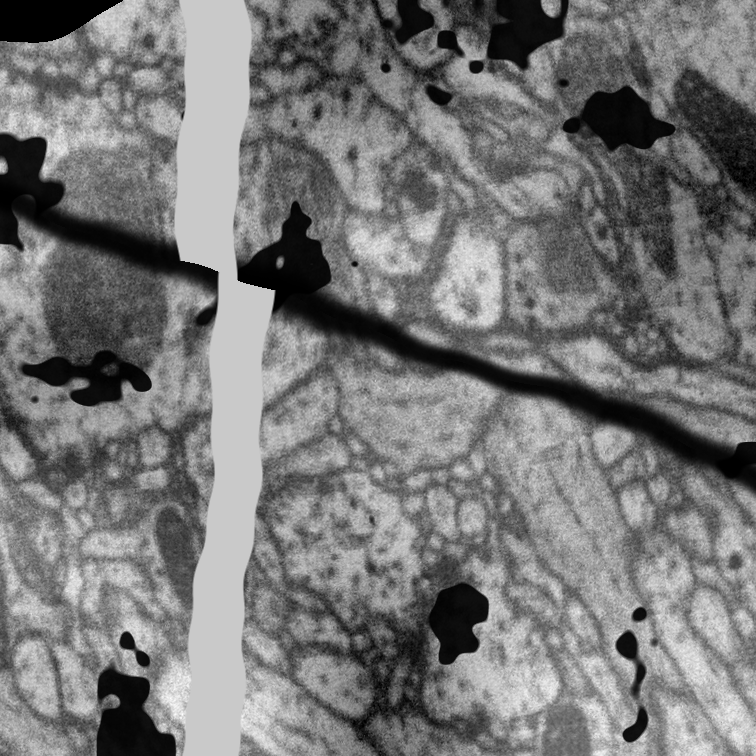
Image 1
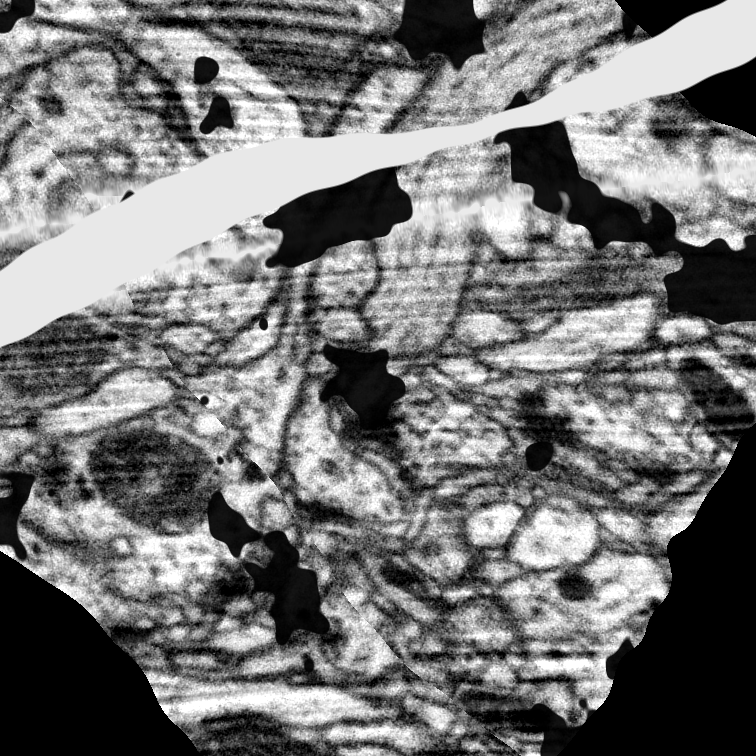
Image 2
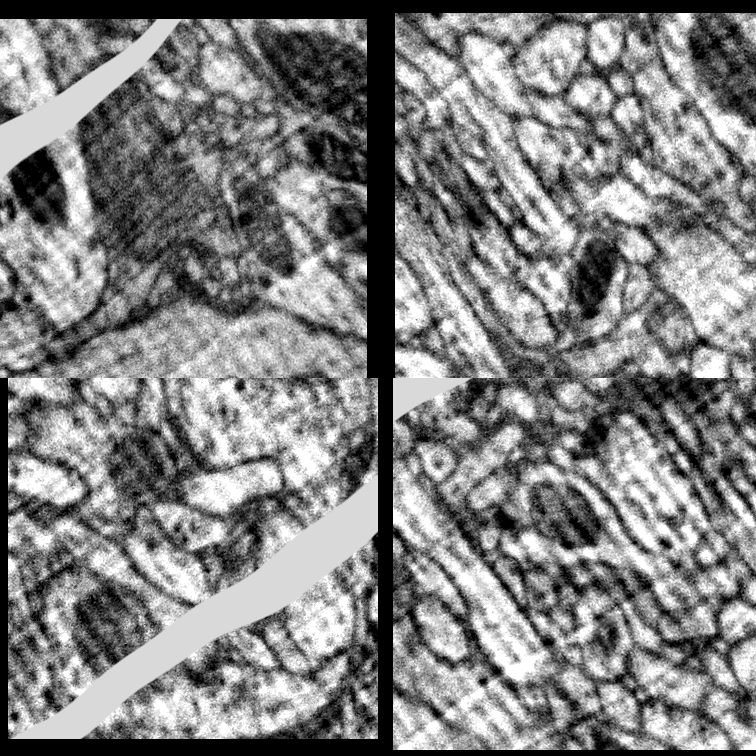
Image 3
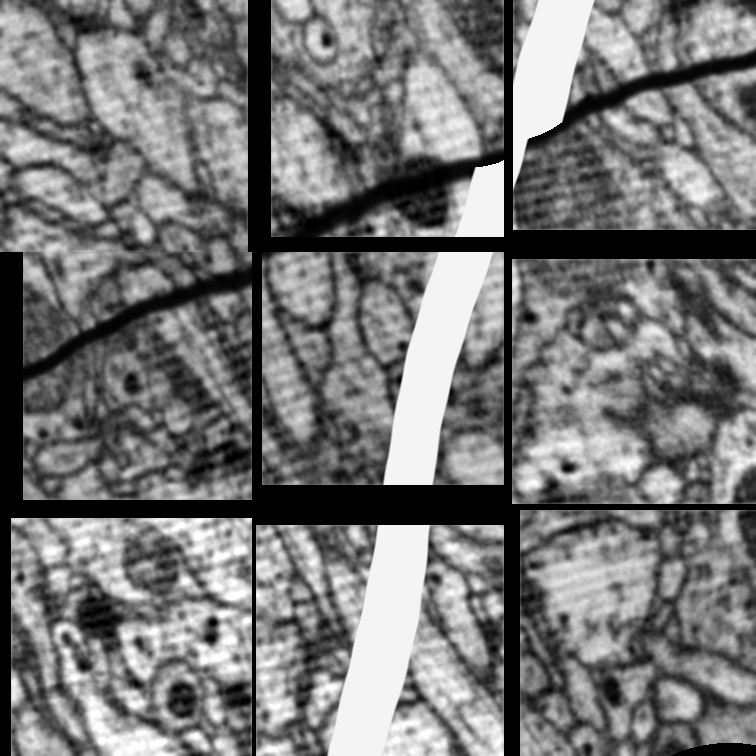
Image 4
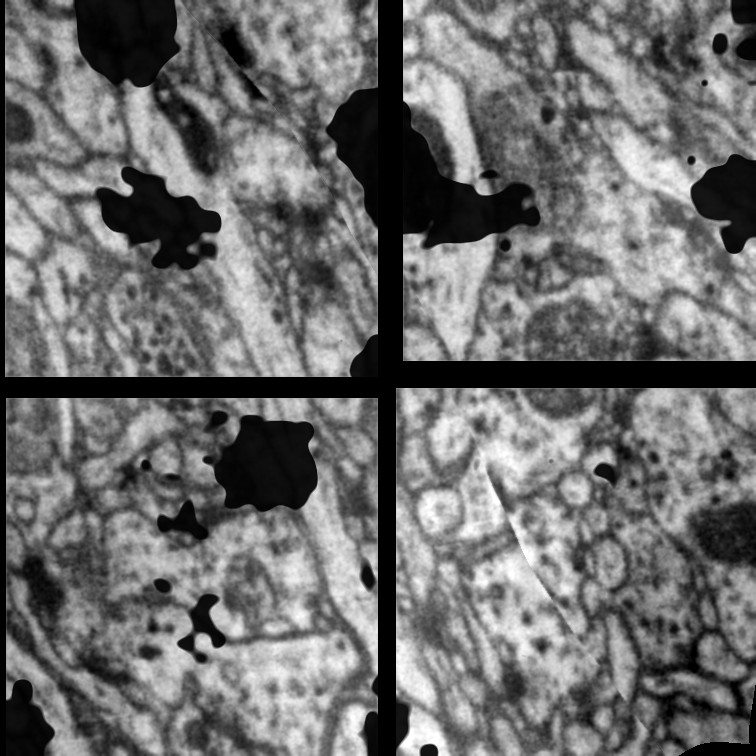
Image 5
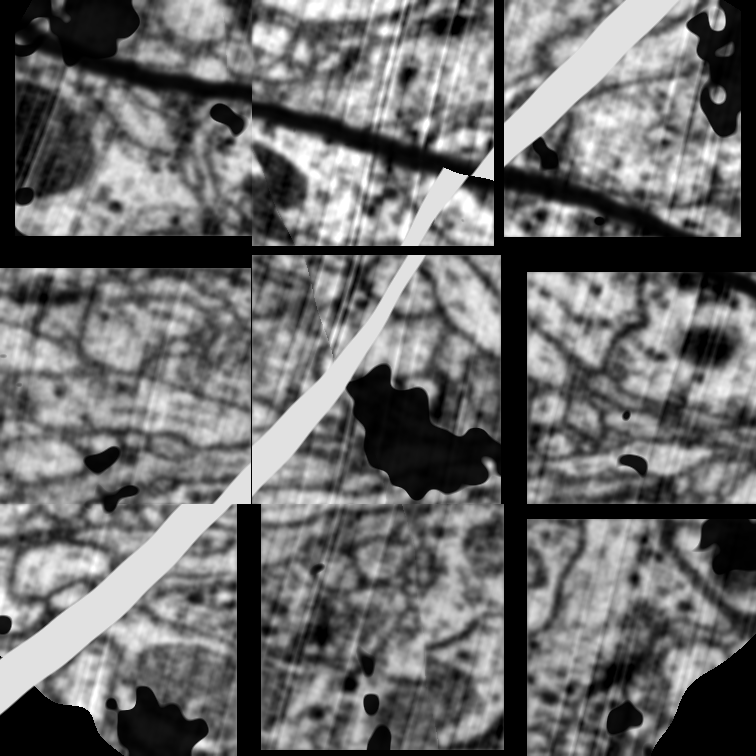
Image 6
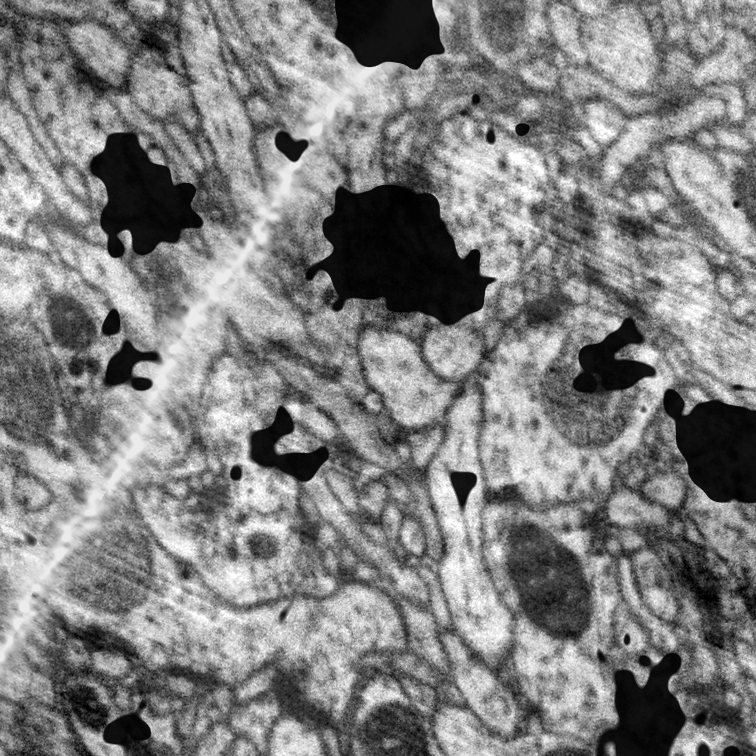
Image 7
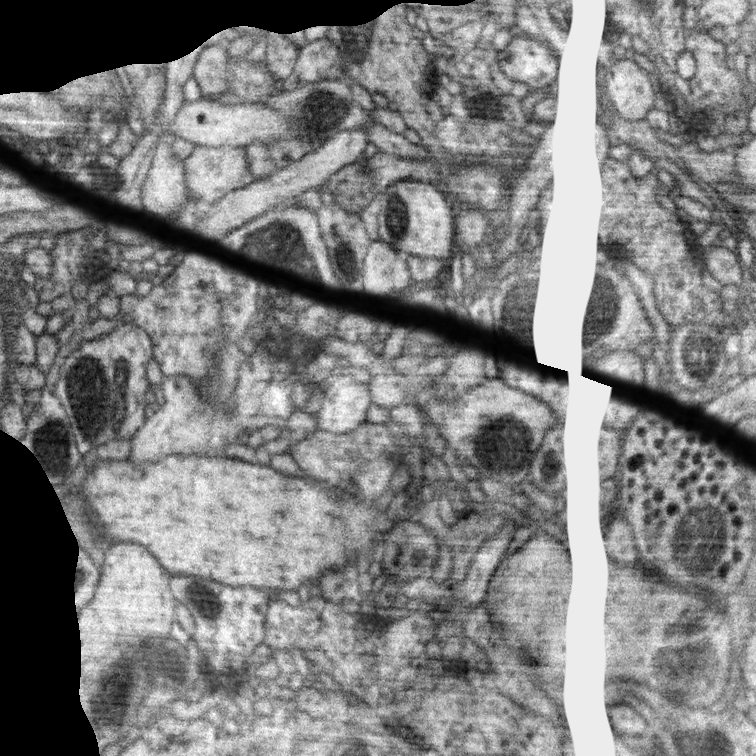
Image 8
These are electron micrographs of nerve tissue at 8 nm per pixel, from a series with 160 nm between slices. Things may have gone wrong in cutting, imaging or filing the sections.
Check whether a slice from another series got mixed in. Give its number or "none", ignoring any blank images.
8

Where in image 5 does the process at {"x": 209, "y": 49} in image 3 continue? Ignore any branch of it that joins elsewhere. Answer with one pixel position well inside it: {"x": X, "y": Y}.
{"x": 594, "y": 96}

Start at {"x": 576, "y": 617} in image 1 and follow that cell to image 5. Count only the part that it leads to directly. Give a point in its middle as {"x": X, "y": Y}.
{"x": 701, "y": 689}

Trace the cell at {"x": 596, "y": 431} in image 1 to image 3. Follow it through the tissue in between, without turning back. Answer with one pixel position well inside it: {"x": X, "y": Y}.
{"x": 606, "y": 37}

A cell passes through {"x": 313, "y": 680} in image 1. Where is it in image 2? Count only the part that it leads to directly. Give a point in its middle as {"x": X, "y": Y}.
{"x": 562, "y": 532}

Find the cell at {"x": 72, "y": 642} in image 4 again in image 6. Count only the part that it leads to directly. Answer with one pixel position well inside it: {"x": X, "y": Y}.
{"x": 695, "y": 671}

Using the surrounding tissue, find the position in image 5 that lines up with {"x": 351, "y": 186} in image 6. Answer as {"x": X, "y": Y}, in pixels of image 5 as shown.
{"x": 459, "y": 250}

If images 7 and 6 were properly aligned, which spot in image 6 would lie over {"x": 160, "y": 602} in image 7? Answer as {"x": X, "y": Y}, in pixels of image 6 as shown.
{"x": 495, "y": 668}

